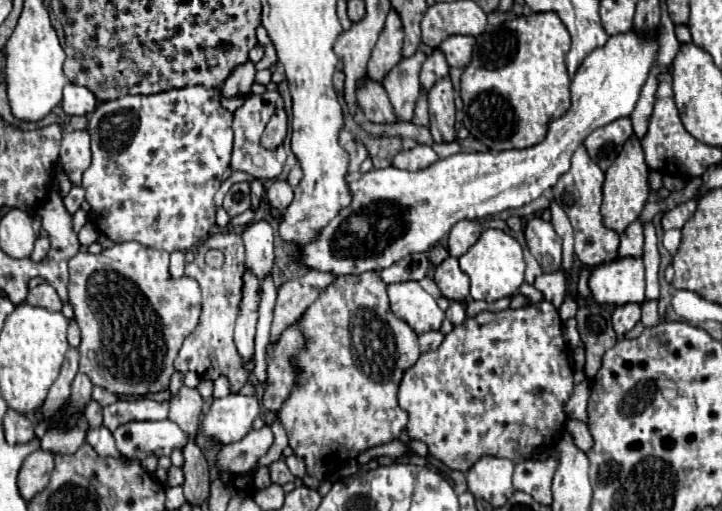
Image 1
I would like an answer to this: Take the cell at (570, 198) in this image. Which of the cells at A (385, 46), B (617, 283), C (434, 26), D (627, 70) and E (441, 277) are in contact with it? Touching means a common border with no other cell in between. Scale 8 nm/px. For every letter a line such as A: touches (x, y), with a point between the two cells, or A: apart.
A: apart
B: touches (605, 262)
C: apart
D: touches (569, 167)
E: apart

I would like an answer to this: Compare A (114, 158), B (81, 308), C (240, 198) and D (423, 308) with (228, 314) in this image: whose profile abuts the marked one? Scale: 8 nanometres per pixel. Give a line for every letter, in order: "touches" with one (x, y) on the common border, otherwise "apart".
A: touches (205, 239)
B: touches (199, 317)
C: apart
D: apart

